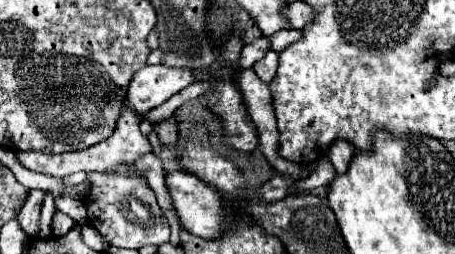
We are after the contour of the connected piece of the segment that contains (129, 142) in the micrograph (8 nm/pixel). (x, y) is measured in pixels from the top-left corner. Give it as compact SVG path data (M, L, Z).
M125 105L125 109L121 109L121 117L117 119L117 129L113 129L113 137L107 137L105 141L101 141L101 145L93 145L93 147L77 151L77 153L61 153L61 155L17 151L17 159L29 171L45 173L51 177L63 177L63 175L71 175L75 171L85 171L85 173L89 173L89 171L115 171L119 167L125 167L127 175L131 175L131 177L143 177L141 173L137 173L133 169L133 163L139 157L143 157L145 153L151 153L151 145L149 145L149 139L141 135L139 123L141 123L141 119Z

